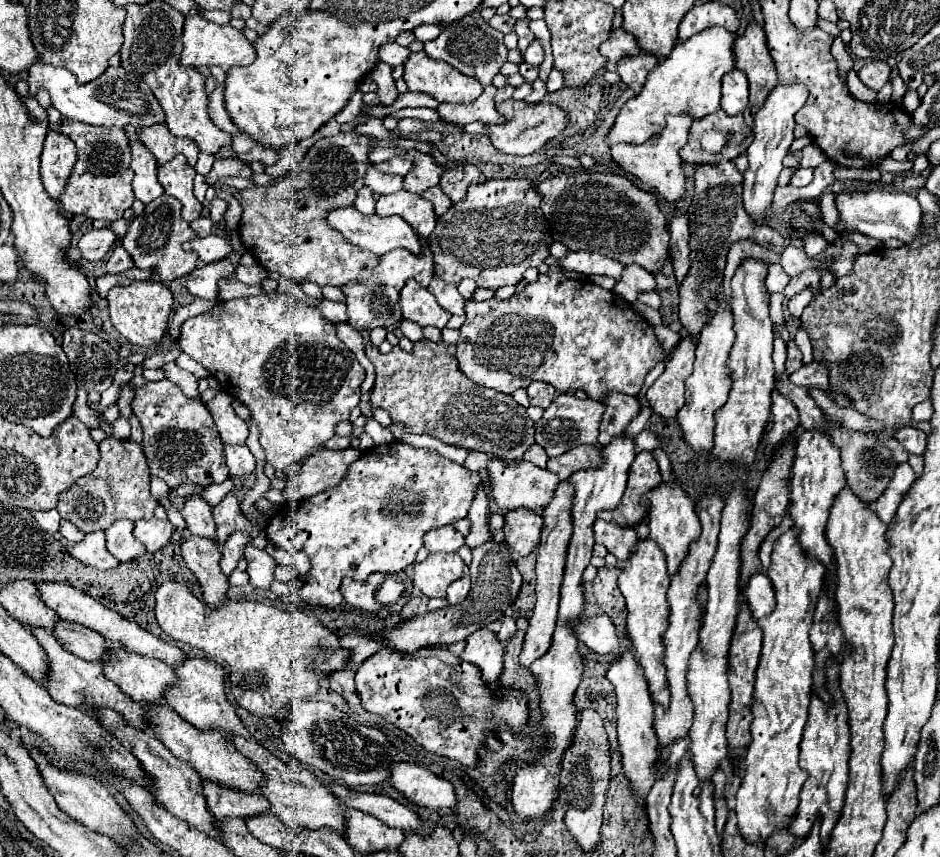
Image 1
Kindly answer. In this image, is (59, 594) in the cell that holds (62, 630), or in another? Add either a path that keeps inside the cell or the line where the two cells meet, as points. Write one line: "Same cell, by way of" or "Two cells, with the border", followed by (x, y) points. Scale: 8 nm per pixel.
Two cells, with the border (58, 618), (63, 618), (65, 621), (73, 621), (73, 623), (80, 623), (102, 635), (103, 639), (106, 639), (106, 642), (110, 644)

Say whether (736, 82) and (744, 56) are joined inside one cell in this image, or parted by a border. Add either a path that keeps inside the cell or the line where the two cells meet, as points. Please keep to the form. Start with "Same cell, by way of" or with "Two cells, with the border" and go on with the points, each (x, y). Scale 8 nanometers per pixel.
Two cells, with the border (735, 68), (743, 71), (743, 73), (745, 73), (745, 75), (747, 76), (748, 81), (748, 105), (742, 113)

